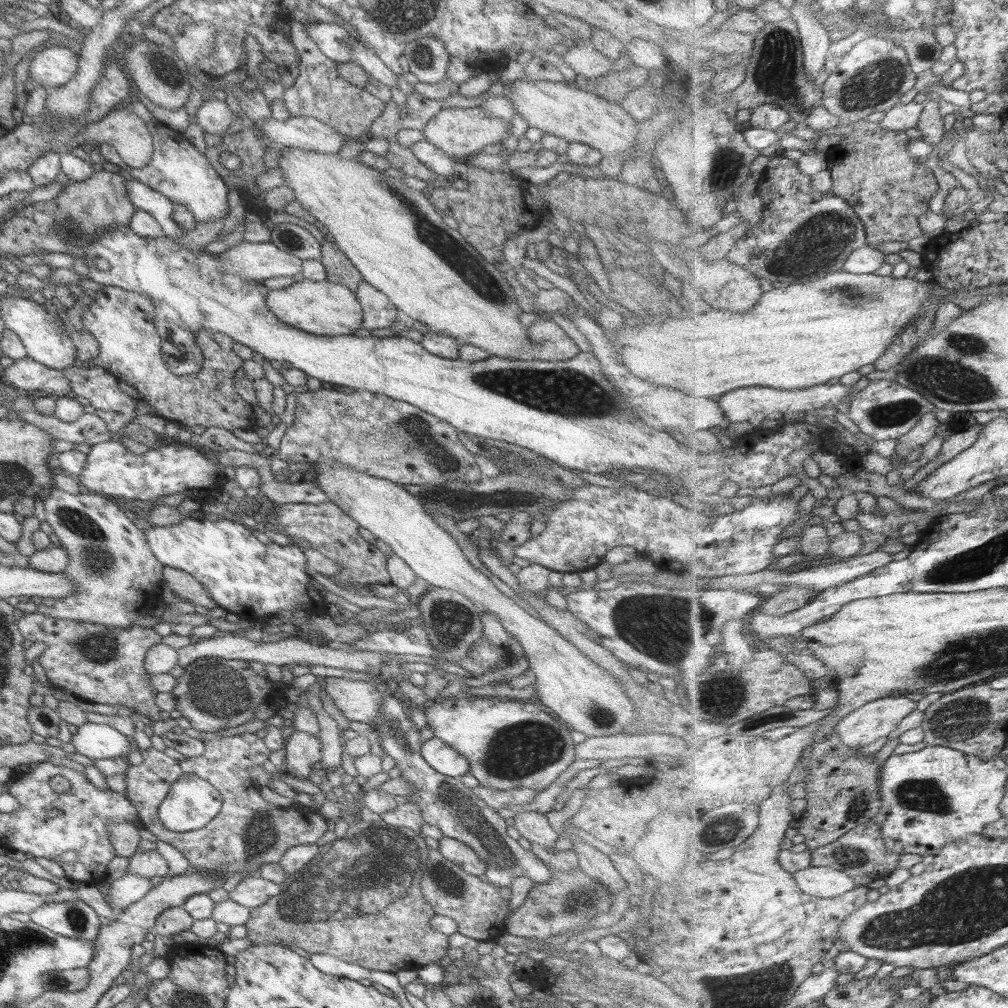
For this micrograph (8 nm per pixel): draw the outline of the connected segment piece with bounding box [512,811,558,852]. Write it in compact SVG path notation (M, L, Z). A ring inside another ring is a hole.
M533 811L518 812L517 816L512 819L514 820L513 827L521 838L528 840L530 843L535 842L551 852L555 850L553 844L555 844L558 836L547 823L543 813Z

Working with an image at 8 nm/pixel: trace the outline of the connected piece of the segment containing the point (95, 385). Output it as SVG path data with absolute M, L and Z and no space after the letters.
M77 364L62 368L60 373L68 380L70 387L70 396L79 396L89 402L93 407L93 415L101 418L107 426L107 432L111 434L112 439L118 439L123 435L123 428L127 426L136 417L135 400L127 396L118 388L119 381L112 373L102 372L95 367L83 369Z

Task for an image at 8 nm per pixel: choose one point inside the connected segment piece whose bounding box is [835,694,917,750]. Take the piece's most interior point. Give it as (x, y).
(878, 718)

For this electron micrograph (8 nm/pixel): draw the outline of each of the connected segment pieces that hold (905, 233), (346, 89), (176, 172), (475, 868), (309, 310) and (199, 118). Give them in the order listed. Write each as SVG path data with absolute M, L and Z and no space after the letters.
M865 119L835 127L832 131L842 136L839 144L828 152L828 169L832 172L834 180L832 193L845 198L851 207L854 207L866 226L868 245L877 249L883 242L909 242L917 236L922 236L924 232L919 217L930 212L929 200L937 194L939 184L931 169L909 153L909 134L905 131L889 131L879 122L869 122Z
M290 21L288 39L294 46L299 58L299 74L289 87L285 87L280 101L290 116L316 118L329 128L336 130L349 140L363 140L368 135L371 122L381 115L384 102L380 101L369 90L349 84L337 74L337 68L329 58L319 52L317 45L309 40L304 23Z
M140 102L130 103L131 112L143 120L147 131L151 136L151 156L149 160L139 168L127 166L115 152L112 146L97 144L102 163L112 169L120 169L120 175L125 179L140 181L141 184L155 190L163 198L167 198L174 205L184 206L197 223L223 219L228 214L226 195L228 193L225 183L210 165L207 157L198 152L182 133L165 127L152 115L151 112Z
M441 837L436 848L439 854L463 872L482 877L486 865L468 846L452 838Z
M302 279L283 289L271 289L264 294L266 307L281 322L307 331L309 334L321 336L352 335L355 330L362 328L362 310L354 292L339 283L313 282Z
M219 96L214 100L203 100L197 108L195 120L204 132L223 135L235 116Z

